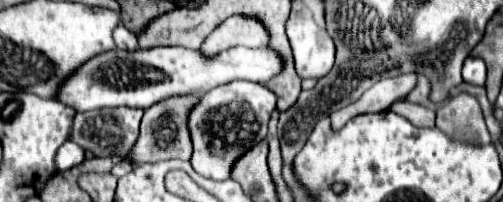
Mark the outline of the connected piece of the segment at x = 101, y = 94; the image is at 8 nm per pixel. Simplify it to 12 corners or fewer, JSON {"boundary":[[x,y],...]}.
{"boundary":[[273,48],[107,50],[55,100],[149,108],[233,80],[269,82]]}

